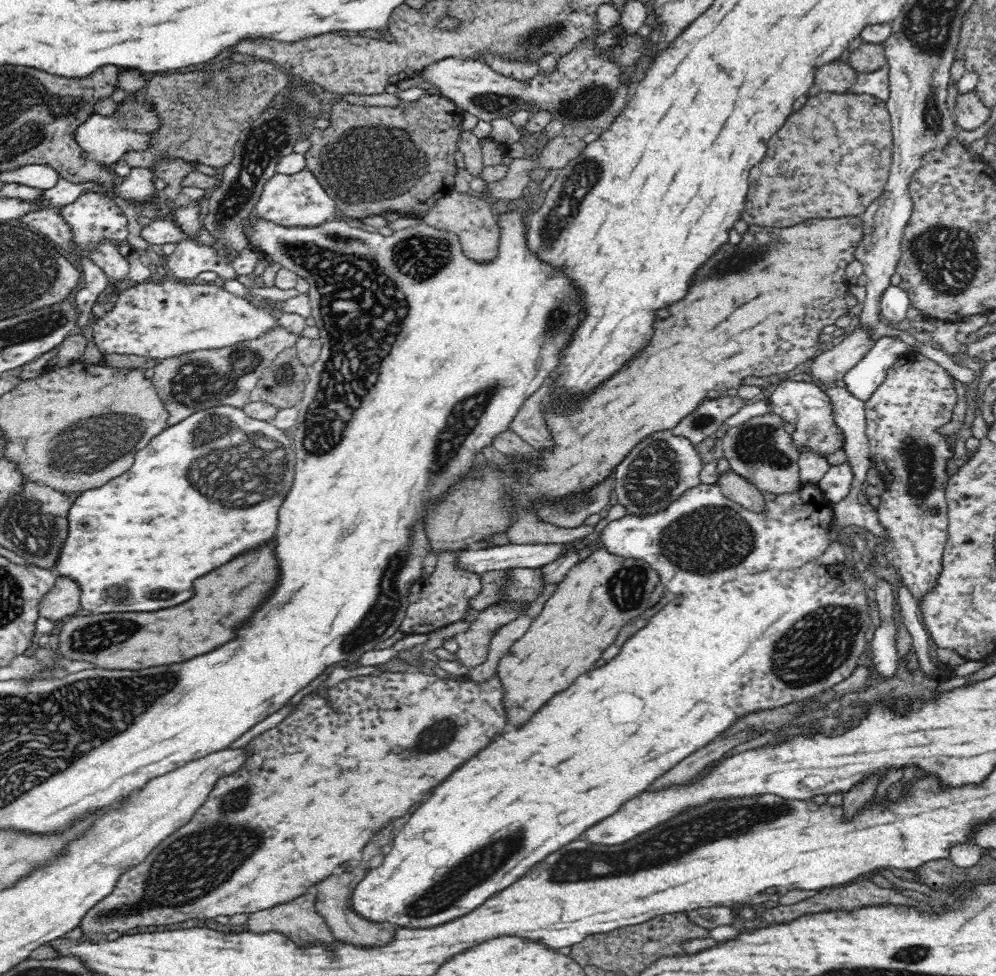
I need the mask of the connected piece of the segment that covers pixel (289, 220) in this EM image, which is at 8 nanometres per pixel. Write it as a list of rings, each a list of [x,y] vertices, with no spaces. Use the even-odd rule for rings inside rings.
[[[307,168],[294,174],[276,173],[264,184],[260,200],[249,218],[263,218],[280,226],[320,226],[337,217],[335,201],[322,188],[318,179]]]

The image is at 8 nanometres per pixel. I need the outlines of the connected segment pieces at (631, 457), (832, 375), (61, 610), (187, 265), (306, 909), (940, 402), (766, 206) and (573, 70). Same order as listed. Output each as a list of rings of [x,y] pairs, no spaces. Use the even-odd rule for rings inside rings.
[[[671,430],[653,432],[642,439],[613,471],[613,482],[617,502],[627,508],[632,515],[649,515],[664,510],[673,500],[684,491],[700,484],[699,474],[702,468],[702,458],[694,449],[692,441],[684,436],[674,435]]]
[[[857,325],[852,333],[843,335],[838,345],[822,349],[811,364],[811,376],[814,383],[827,388],[828,384],[842,380],[844,373],[850,370],[872,346],[875,340],[870,333]]]
[[[57,575],[54,586],[39,602],[39,616],[52,622],[62,620],[64,616],[72,617],[80,608],[80,587],[69,576]]]
[[[192,237],[179,240],[167,262],[174,275],[172,279],[183,284],[184,280],[195,279],[202,272],[214,272],[223,280],[237,280],[238,274],[230,266],[231,256],[198,243]]]
[[[318,891],[306,892],[303,895],[297,896],[295,899],[288,902],[277,904],[276,906],[260,910],[250,914],[247,919],[246,928],[256,933],[265,933],[276,931],[288,936],[296,945],[307,947],[310,943],[322,942],[328,947],[336,941],[333,932],[328,928],[326,921],[322,918],[322,914],[316,909],[316,900],[318,900]]]
[[[912,351],[904,353],[901,356],[900,361],[887,370],[887,375],[885,376],[882,385],[865,402],[866,434],[870,449],[870,460],[872,460],[873,466],[879,470],[881,479],[883,480],[882,482],[885,484],[886,488],[885,492],[879,496],[881,501],[876,508],[878,519],[880,519],[881,524],[886,528],[886,531],[888,531],[889,536],[888,541],[884,543],[886,548],[884,556],[889,560],[889,564],[896,569],[899,581],[902,581],[902,583],[908,586],[908,591],[911,592],[918,604],[921,601],[921,598],[935,585],[936,579],[939,577],[942,568],[943,550],[945,549],[948,538],[948,515],[945,490],[949,481],[949,476],[946,473],[946,466],[948,460],[950,460],[951,457],[954,457],[955,453],[960,450],[952,449],[952,445],[950,445],[950,441],[946,439],[946,435],[942,435],[936,430],[952,420],[952,412],[957,401],[956,398],[956,390],[954,389],[952,375],[941,364],[926,358],[920,353]]]
[[[849,91],[844,93],[819,92],[809,97],[801,109],[789,115],[783,127],[771,136],[767,145],[768,148],[765,157],[749,172],[748,194],[744,203],[744,210],[741,212],[741,218],[744,219],[748,225],[786,228],[808,219],[832,219],[842,218],[842,216],[859,216],[879,198],[886,182],[888,182],[891,156],[893,155],[893,133],[889,110],[887,109],[886,102],[869,94],[854,94]]]
[[[612,3],[600,5],[596,10],[596,21],[598,21],[596,34],[584,37],[584,40],[578,42],[570,53],[558,57],[558,64],[556,64],[554,72],[550,72],[550,74],[538,72],[536,76],[532,76],[526,82],[502,76],[483,61],[459,59],[458,57],[446,58],[429,64],[418,75],[422,80],[426,80],[432,86],[436,86],[440,90],[440,95],[449,98],[463,112],[469,112],[476,116],[477,119],[486,122],[490,122],[495,118],[509,118],[517,110],[529,110],[530,107],[538,107],[538,111],[548,111],[552,115],[552,119],[560,120],[562,124],[568,124],[572,128],[588,128],[588,130],[591,130],[592,126],[598,126],[598,128],[606,126],[606,128],[602,128],[602,130],[606,130],[618,114],[621,113],[620,110],[627,106],[626,102],[629,101],[634,86],[632,86],[629,76],[623,74],[625,69],[622,70],[612,60],[602,56],[602,53],[608,51],[610,48],[595,47],[593,42],[599,34],[608,32],[610,28],[620,24],[620,20],[621,13]]]

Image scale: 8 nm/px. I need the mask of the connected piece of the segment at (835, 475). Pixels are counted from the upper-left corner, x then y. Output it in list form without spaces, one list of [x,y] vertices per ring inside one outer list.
[[[847,459],[839,466],[831,466],[817,485],[822,489],[824,497],[834,506],[849,495],[853,480],[854,473],[852,473],[850,461]]]

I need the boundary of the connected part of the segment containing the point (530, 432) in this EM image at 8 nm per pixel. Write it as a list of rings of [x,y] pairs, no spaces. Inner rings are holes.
[[[546,380],[546,384],[534,392],[518,409],[516,416],[509,424],[509,430],[516,433],[522,440],[525,440],[534,448],[550,448],[552,436],[548,432],[544,418],[542,418],[542,402],[547,397],[554,385],[554,380]]]

